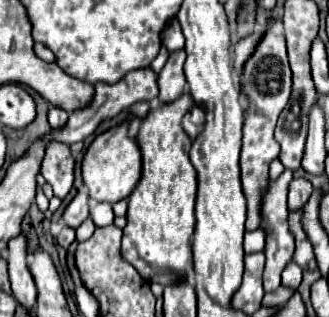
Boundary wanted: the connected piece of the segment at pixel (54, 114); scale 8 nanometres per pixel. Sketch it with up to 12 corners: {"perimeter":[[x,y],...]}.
{"perimeter":[[49,107],[51,129],[63,129],[69,113]]}

